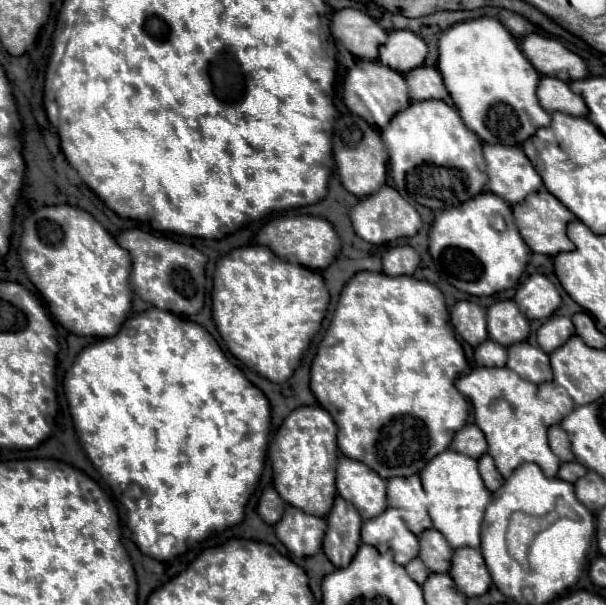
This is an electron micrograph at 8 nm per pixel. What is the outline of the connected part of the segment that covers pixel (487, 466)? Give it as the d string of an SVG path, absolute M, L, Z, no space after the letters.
M487 453L479 459L479 475L481 475L481 479L489 491L495 491L503 483L501 473L497 471L491 455L487 455Z

